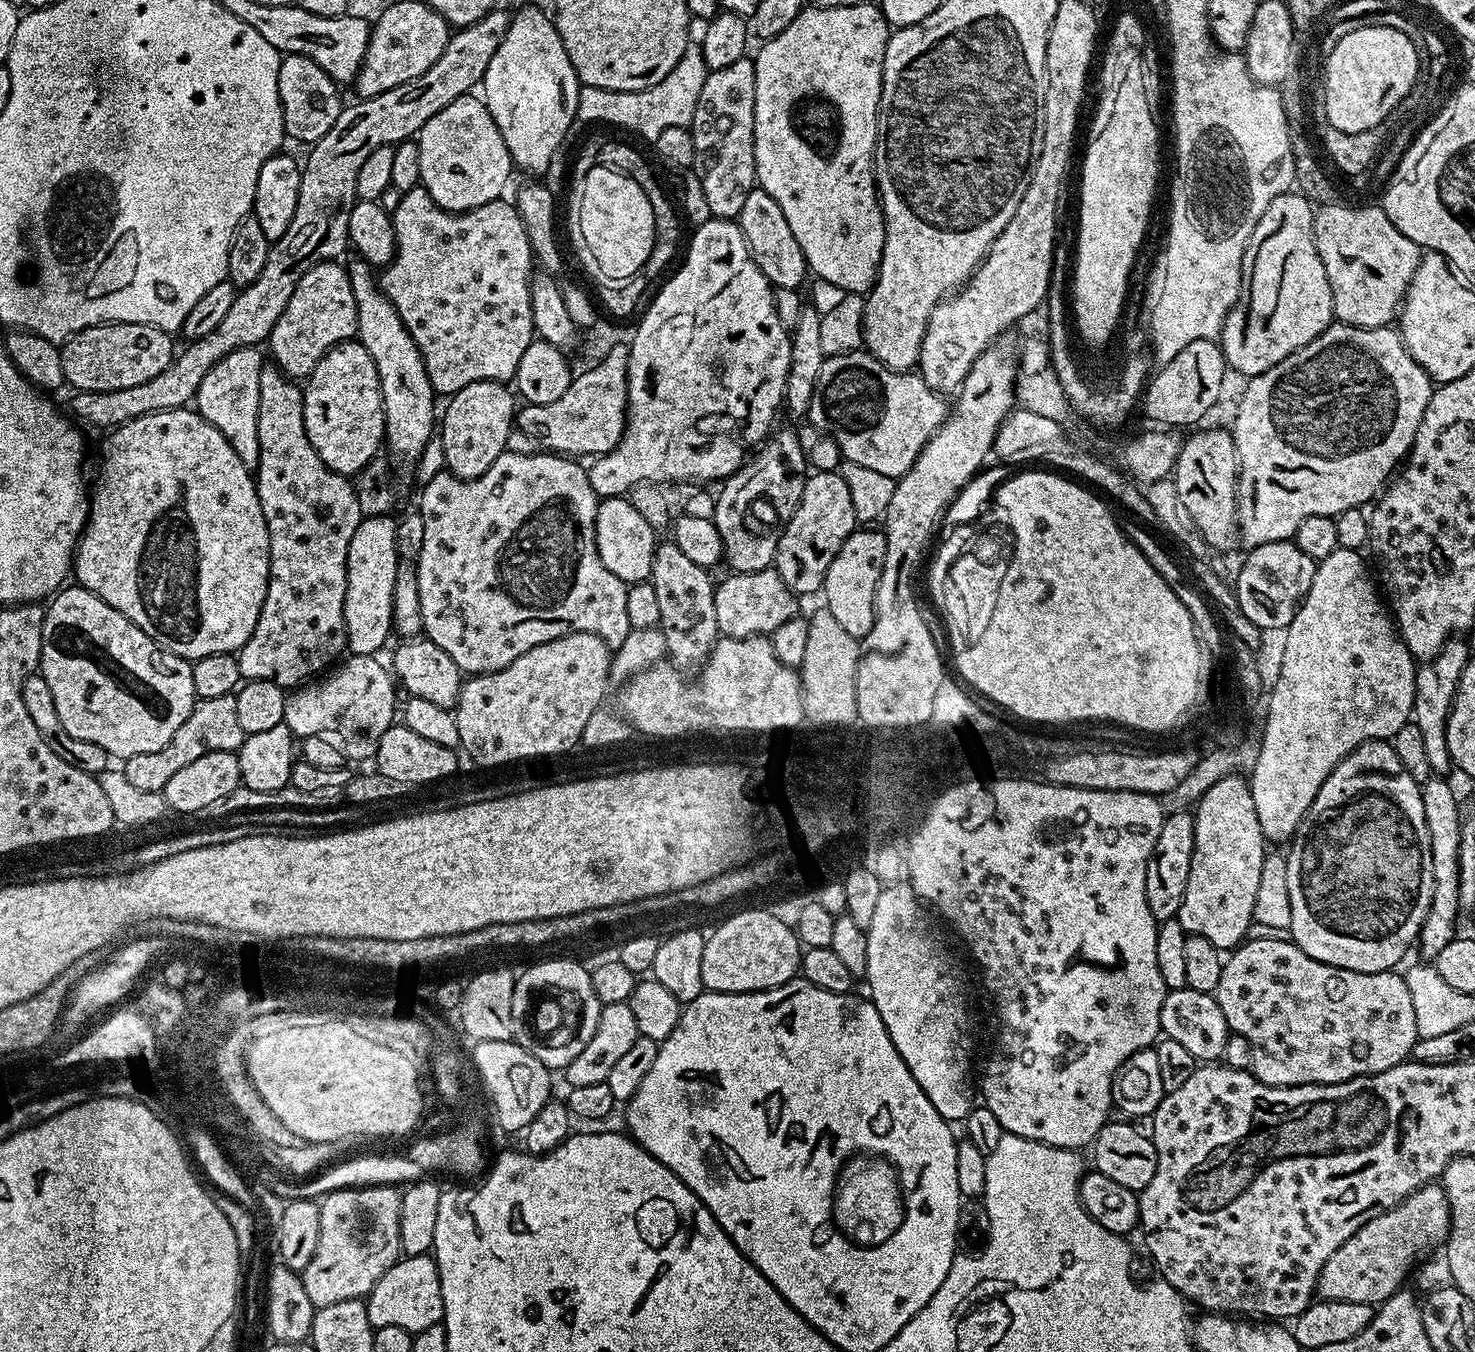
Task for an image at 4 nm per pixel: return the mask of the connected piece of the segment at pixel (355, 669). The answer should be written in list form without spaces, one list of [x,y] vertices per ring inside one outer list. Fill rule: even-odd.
[[[349,655],[324,675],[287,693],[283,704],[283,720],[293,737],[305,740],[311,736],[326,736],[329,735],[328,732],[334,732],[338,735],[336,738],[341,745],[341,752],[349,761],[373,759],[382,734],[392,726],[396,718],[394,717],[396,684],[391,671],[378,661],[376,656]]]

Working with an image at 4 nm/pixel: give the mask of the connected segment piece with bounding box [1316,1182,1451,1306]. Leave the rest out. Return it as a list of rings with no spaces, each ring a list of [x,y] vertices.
[[[1439,1183],[1425,1184],[1412,1192],[1389,1212],[1374,1217],[1362,1230],[1358,1230],[1322,1266],[1320,1280],[1316,1283],[1319,1299],[1334,1302],[1362,1302],[1379,1306],[1405,1287],[1404,1279],[1413,1275],[1414,1269],[1425,1258],[1431,1257],[1436,1247],[1445,1243],[1451,1226],[1451,1210],[1447,1194]]]

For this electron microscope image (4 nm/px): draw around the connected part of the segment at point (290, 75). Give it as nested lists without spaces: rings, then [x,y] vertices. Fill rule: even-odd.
[[[285,55],[278,70],[278,98],[282,106],[284,130],[289,137],[301,140],[304,146],[316,144],[338,122],[338,114],[342,107],[340,101],[341,89],[336,81],[314,62],[305,56]]]

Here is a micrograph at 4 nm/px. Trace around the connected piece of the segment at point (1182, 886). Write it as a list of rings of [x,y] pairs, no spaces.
[[[1169,811],[1162,822],[1162,831],[1158,833],[1158,842],[1154,842],[1154,854],[1146,866],[1146,906],[1158,922],[1175,920],[1179,917],[1182,898],[1186,898],[1186,882],[1190,882],[1190,862],[1194,858],[1194,822],[1191,811]]]

